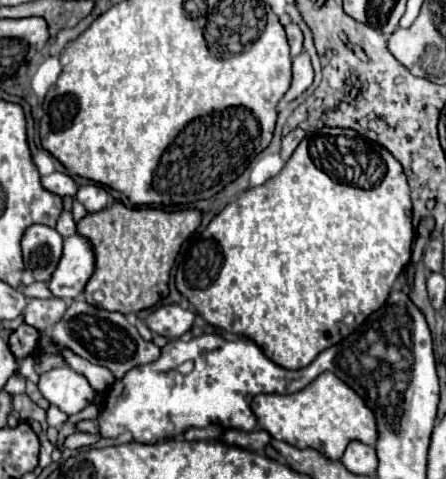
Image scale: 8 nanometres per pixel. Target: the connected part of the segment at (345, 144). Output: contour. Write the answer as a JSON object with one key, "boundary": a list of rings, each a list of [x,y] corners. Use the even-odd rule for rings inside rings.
{"boundary":[[[324,127],[318,133],[312,133],[312,137],[304,137],[300,141],[300,145],[296,147],[296,151],[292,153],[292,157],[286,161],[284,169],[268,179],[264,185],[260,187],[250,187],[250,173],[254,169],[254,165],[264,157],[264,155],[272,155],[267,148],[259,153],[251,162],[242,175],[235,182],[248,182],[248,188],[232,203],[228,203],[212,221],[210,225],[200,233],[200,239],[188,239],[182,247],[182,263],[178,265],[176,271],[176,287],[178,291],[190,301],[190,305],[196,309],[198,315],[202,315],[208,323],[212,323],[214,327],[226,329],[234,335],[244,335],[252,341],[256,341],[256,345],[264,351],[264,355],[268,359],[272,359],[276,365],[284,367],[284,369],[302,369],[306,365],[310,365],[316,355],[336,343],[340,343],[340,339],[348,337],[354,329],[358,329],[364,319],[380,309],[390,291],[392,291],[392,283],[396,281],[398,273],[402,271],[402,267],[408,263],[410,259],[410,245],[412,245],[412,203],[410,203],[410,187],[406,181],[406,175],[402,171],[402,165],[394,159],[394,155],[384,149],[380,143],[370,141],[366,137],[362,137],[360,133],[356,133],[354,129],[340,129],[340,127]],[[326,171],[340,171],[340,181],[332,179]]]}

